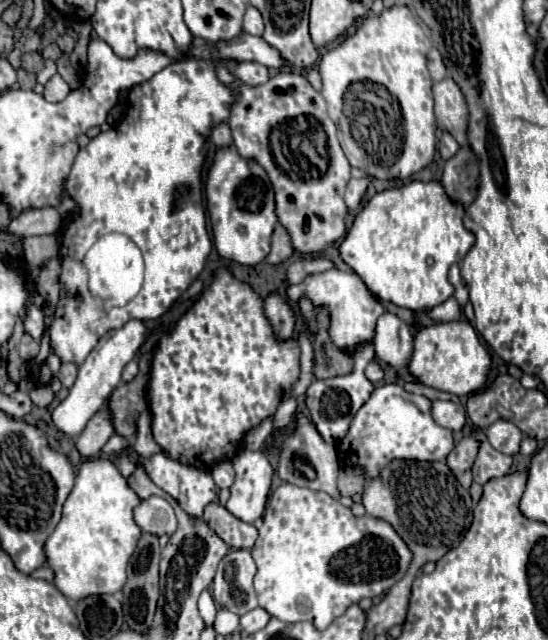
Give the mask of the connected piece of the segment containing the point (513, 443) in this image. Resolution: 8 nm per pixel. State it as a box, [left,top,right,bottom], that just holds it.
[485,419,521,455]

